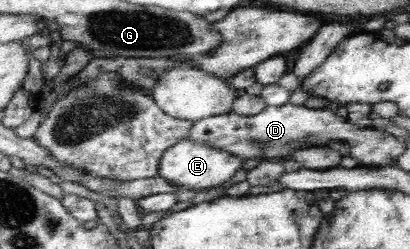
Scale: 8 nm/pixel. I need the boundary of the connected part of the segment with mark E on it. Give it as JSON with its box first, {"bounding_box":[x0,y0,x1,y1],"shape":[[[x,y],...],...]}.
{"bounding_box":[158,138,242,191],"shape":[[[184,138],[163,153],[159,161],[158,175],[184,191],[220,190],[224,189],[220,188],[224,183],[228,183],[238,173],[242,162],[242,158],[230,150],[208,144],[204,140]]]}

